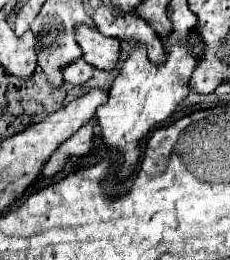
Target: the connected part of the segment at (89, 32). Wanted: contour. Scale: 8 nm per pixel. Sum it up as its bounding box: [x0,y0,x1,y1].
[74,25,120,71]

